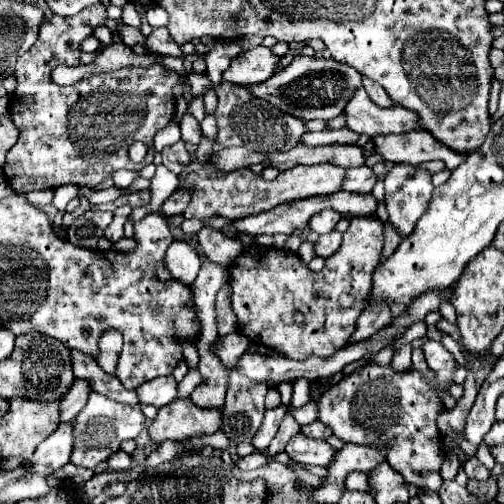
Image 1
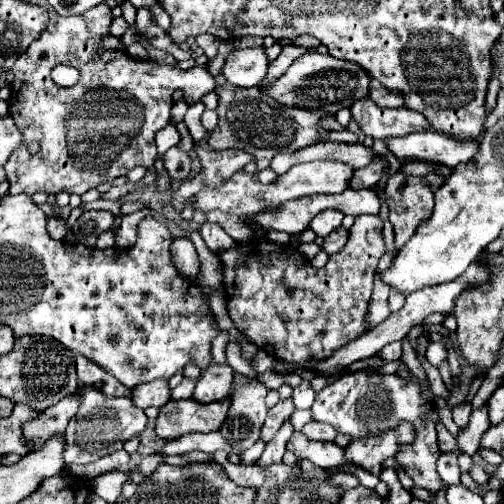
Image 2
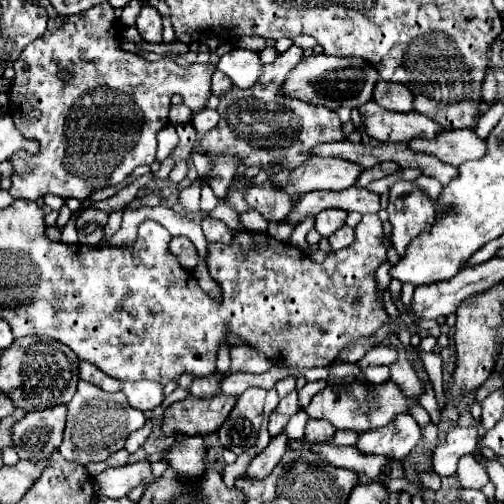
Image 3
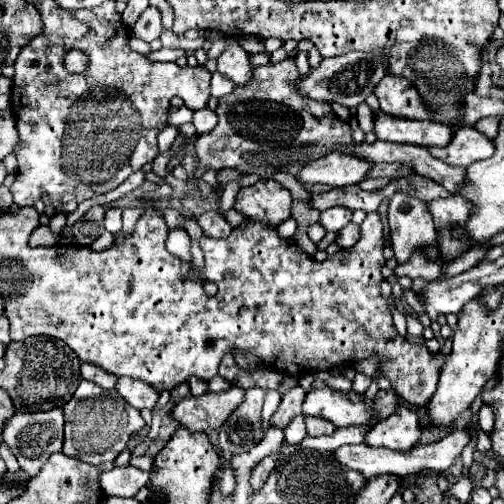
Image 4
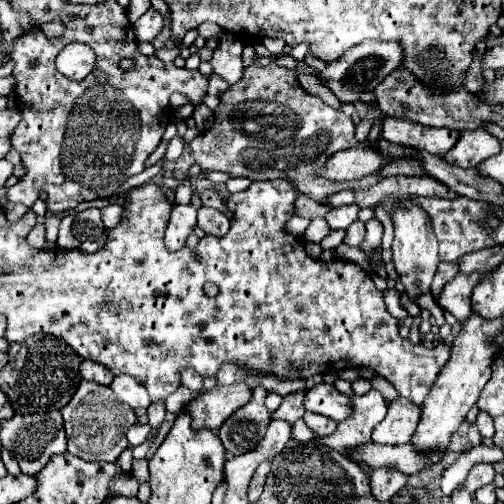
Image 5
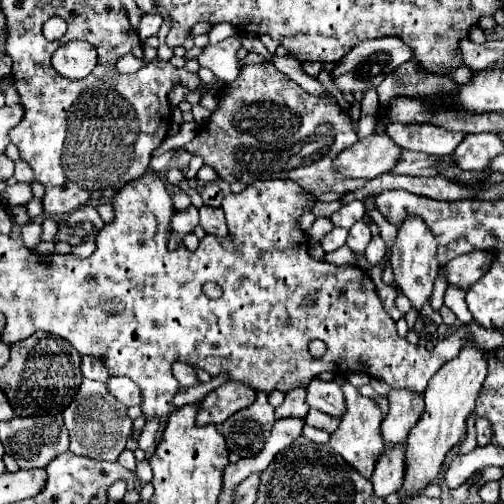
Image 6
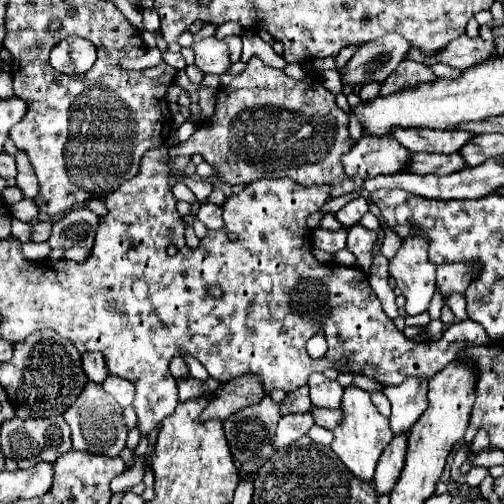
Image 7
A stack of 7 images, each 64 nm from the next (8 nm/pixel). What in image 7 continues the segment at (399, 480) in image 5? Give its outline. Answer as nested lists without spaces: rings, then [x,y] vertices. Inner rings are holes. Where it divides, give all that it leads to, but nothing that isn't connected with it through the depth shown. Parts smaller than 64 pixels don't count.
[[[406,434],[392,438],[392,442],[388,444],[388,448],[382,452],[378,466],[376,466],[376,474],[374,474],[374,488],[378,494],[388,494],[392,492],[396,480],[400,478],[402,466],[404,466],[404,458],[406,458]]]

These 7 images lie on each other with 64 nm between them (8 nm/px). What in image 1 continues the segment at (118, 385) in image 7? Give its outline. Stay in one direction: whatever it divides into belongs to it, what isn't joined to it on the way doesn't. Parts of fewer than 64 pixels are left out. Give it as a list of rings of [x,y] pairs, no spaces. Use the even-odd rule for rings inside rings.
[[[162,376],[136,388],[140,404],[152,404],[156,408],[170,404],[176,398],[176,392],[178,392],[178,384],[174,376]]]

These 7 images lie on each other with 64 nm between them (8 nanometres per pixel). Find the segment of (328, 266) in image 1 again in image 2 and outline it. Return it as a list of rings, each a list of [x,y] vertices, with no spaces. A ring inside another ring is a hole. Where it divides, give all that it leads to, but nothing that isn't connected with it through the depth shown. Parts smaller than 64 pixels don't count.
[[[362,215],[348,230],[348,244],[338,254],[332,254],[324,268],[316,270],[311,262],[289,245],[278,245],[269,240],[252,240],[238,244],[230,252],[220,254],[228,314],[234,326],[256,346],[282,362],[306,366],[310,358],[324,360],[338,348],[366,332],[364,314],[368,310],[370,294],[374,288],[374,274],[380,256],[386,252],[383,238],[383,221],[378,215]]]

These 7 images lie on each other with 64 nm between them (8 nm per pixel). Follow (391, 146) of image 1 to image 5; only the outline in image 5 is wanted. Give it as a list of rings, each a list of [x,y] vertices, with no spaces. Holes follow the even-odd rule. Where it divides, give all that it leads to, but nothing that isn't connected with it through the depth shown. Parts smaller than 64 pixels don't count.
[[[478,128],[472,132],[460,132],[456,148],[450,148],[442,158],[460,168],[476,168],[482,160],[500,152],[500,142],[486,130]]]

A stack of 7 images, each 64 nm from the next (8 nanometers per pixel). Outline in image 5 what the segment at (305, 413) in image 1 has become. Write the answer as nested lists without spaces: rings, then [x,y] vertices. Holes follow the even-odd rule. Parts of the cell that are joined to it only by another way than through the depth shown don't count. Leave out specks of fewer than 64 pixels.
[[[296,420],[292,424],[292,438],[298,442],[310,442],[316,438],[316,434],[312,430],[308,430],[308,426],[304,424],[304,420]]]

